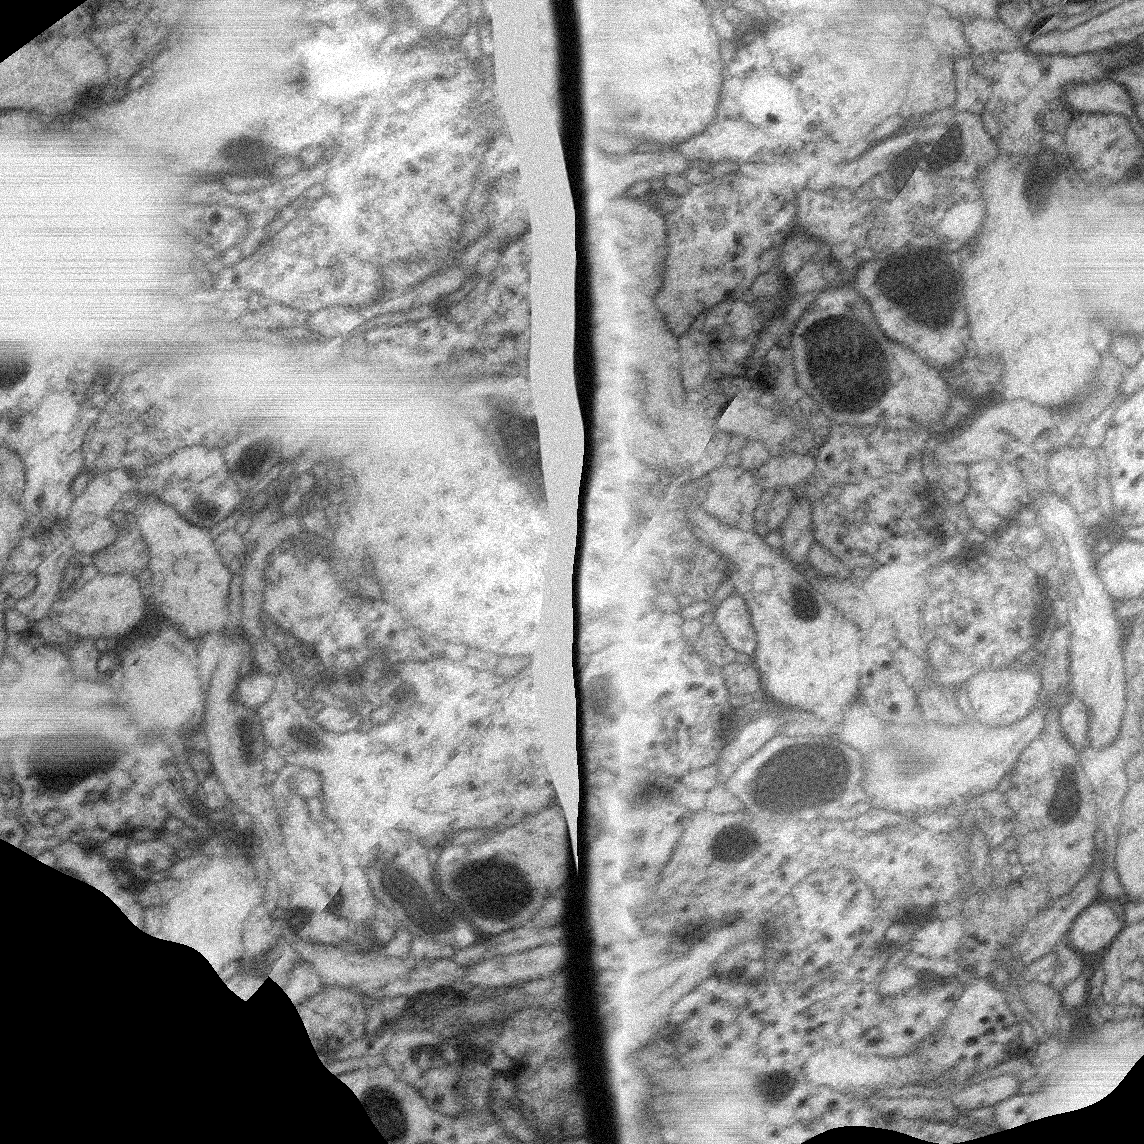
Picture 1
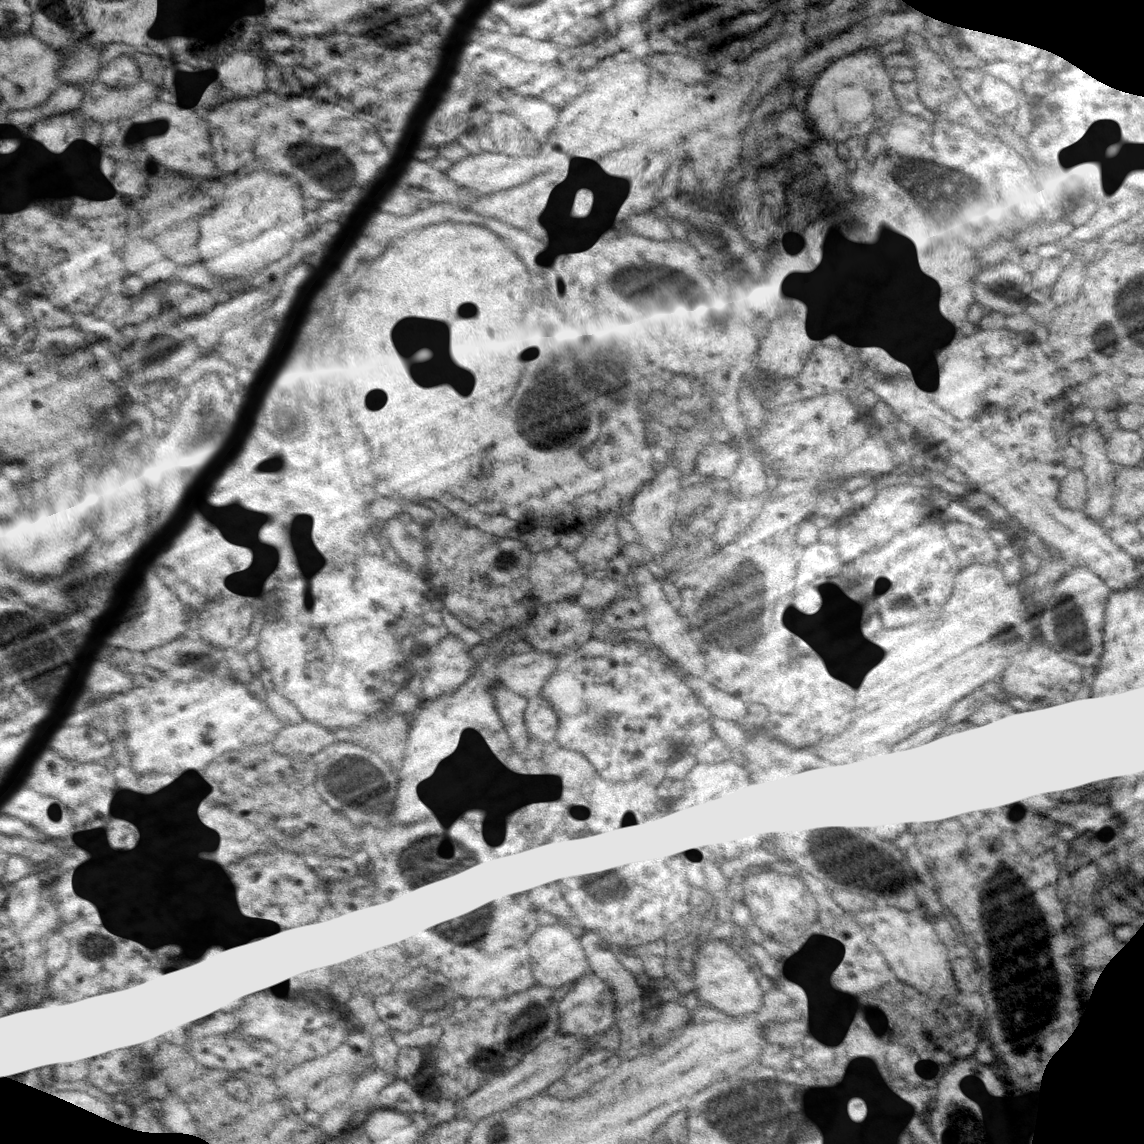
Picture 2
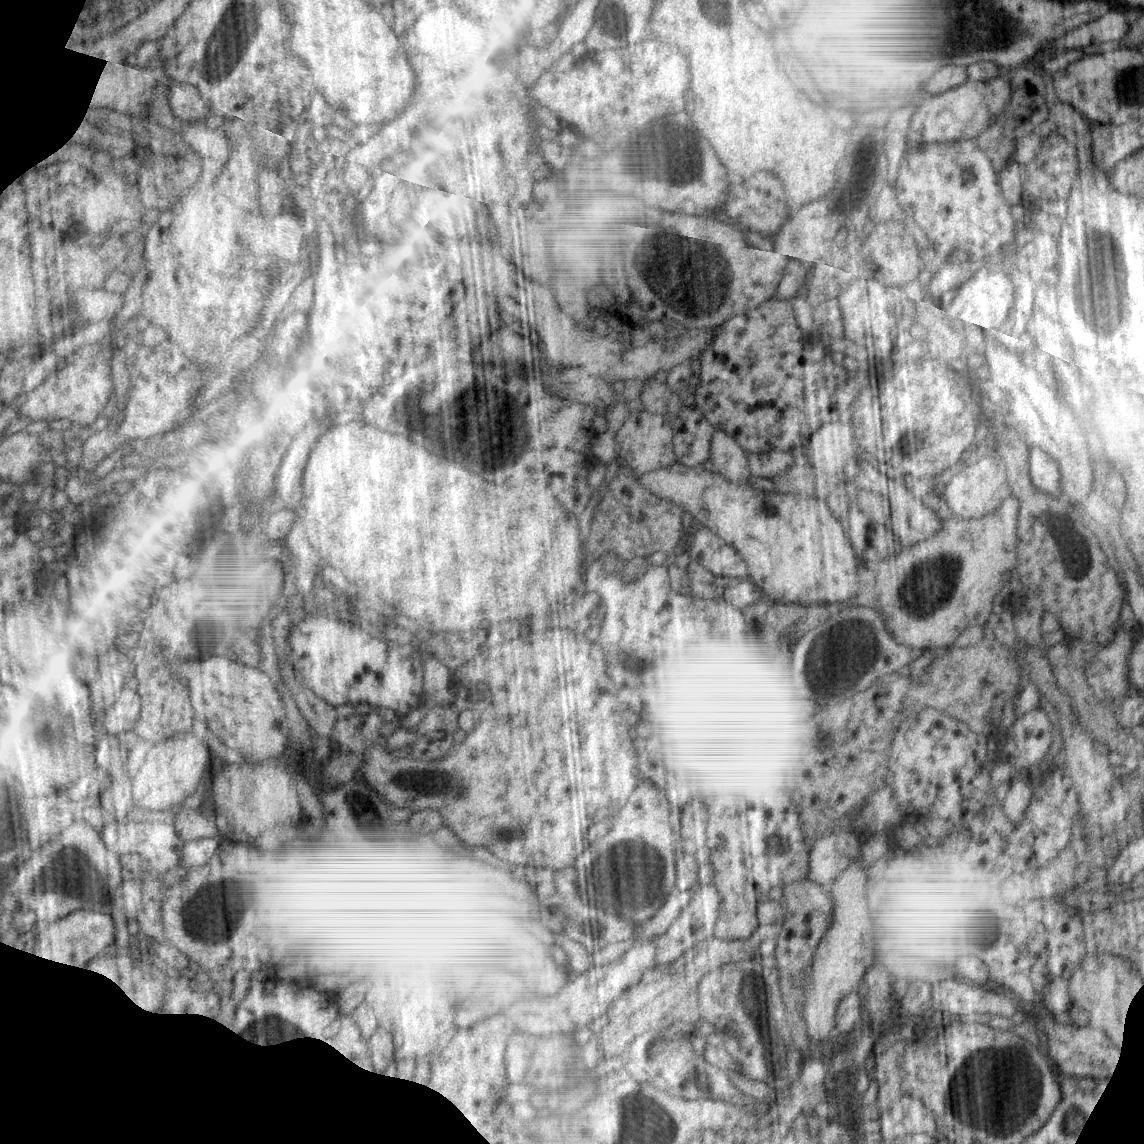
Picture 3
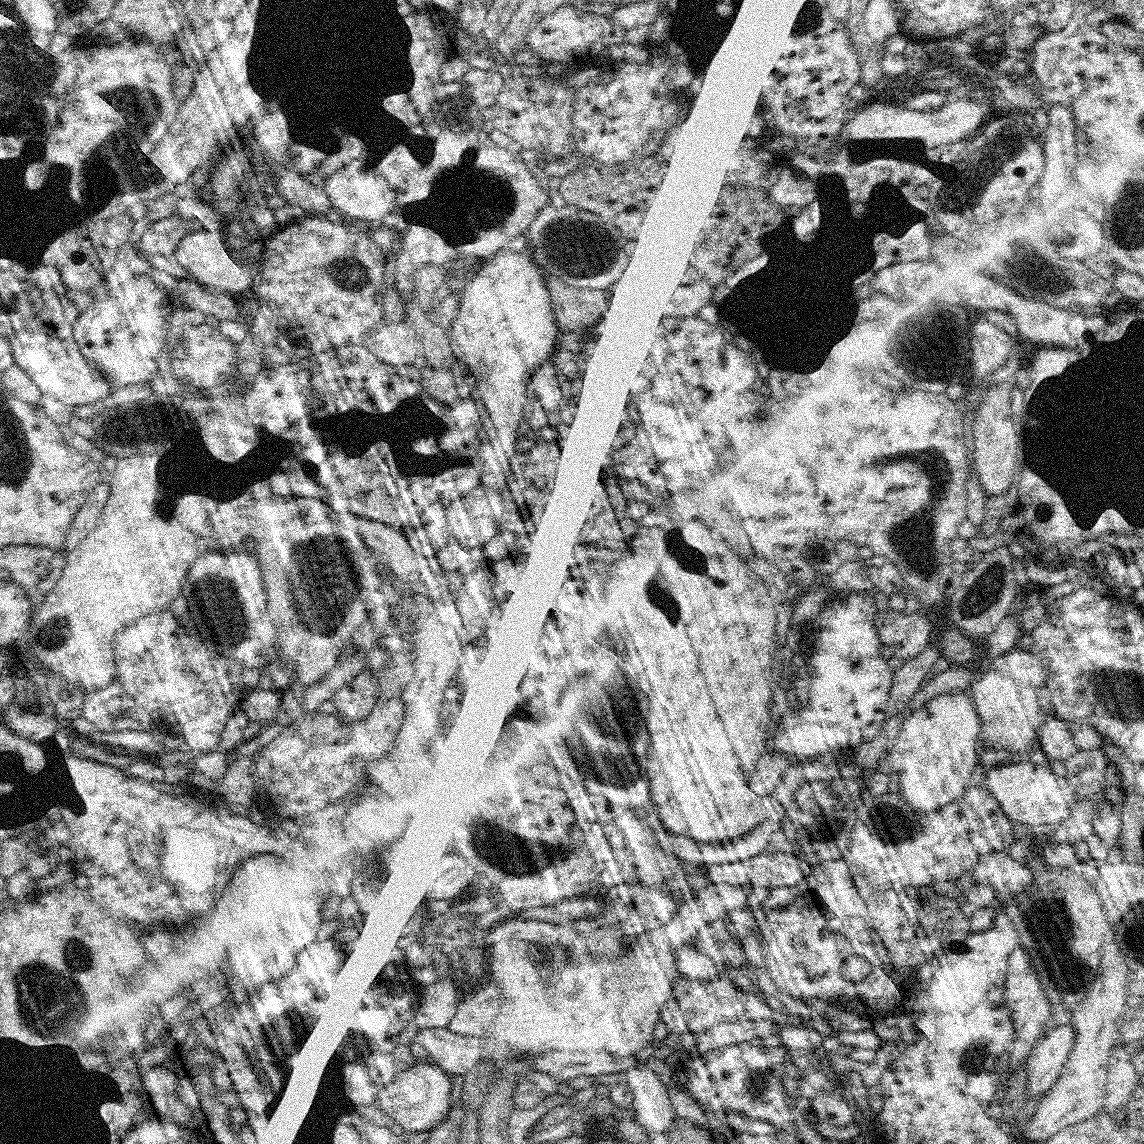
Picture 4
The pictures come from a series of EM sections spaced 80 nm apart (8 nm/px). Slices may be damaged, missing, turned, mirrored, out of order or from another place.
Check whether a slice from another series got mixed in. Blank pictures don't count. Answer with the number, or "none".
none

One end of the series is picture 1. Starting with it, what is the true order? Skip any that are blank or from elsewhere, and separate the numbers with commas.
1, 3, 4, 2

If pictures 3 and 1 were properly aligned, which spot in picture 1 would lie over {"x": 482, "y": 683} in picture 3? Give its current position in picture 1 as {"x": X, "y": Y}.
{"x": 416, "y": 686}

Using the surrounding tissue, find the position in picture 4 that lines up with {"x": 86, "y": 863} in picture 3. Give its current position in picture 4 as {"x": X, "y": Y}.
{"x": 1143, "y": 831}

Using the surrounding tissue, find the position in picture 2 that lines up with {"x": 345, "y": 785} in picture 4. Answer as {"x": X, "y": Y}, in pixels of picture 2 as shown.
{"x": 786, "y": 406}

